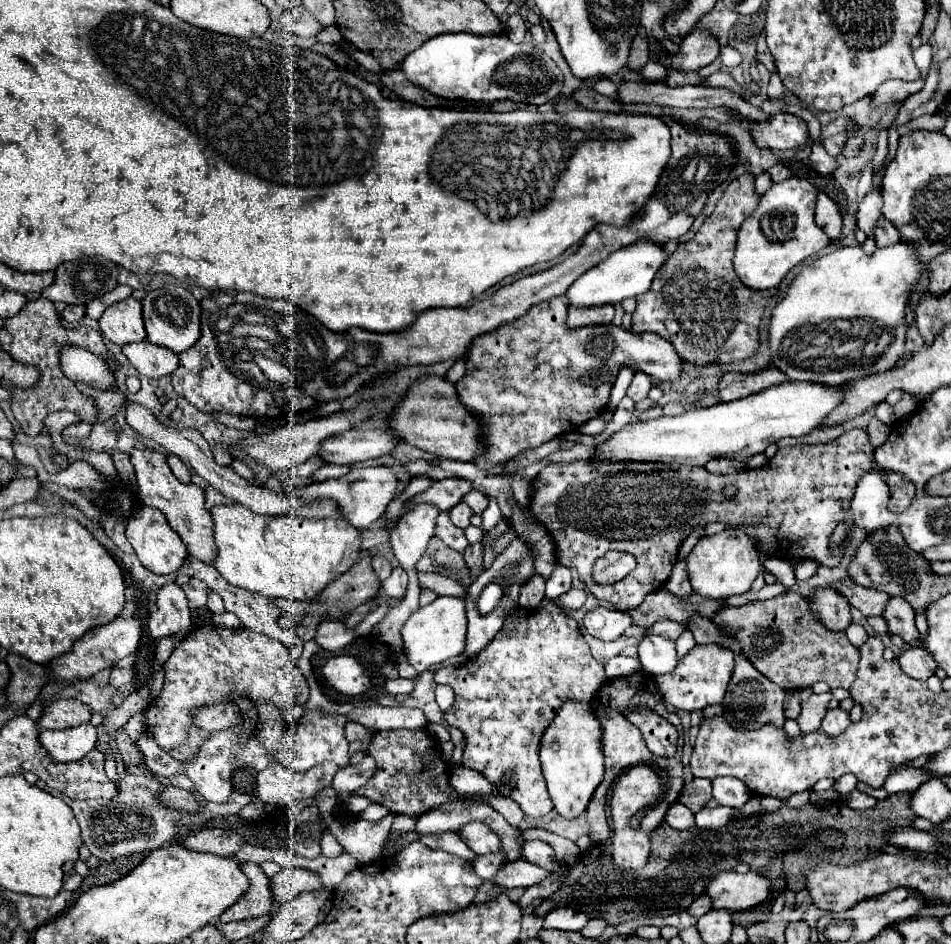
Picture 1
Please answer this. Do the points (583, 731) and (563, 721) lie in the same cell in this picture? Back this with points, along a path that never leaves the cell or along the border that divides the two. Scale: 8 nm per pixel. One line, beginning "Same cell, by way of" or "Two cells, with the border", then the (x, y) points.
Same cell, by way of (573, 723)

